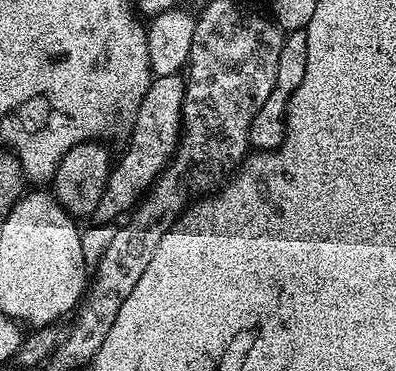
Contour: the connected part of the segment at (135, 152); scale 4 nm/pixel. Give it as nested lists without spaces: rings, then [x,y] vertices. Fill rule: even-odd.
[[[179,73],[171,76],[157,76],[148,86],[146,95],[142,98],[142,104],[133,115],[134,126],[126,152],[121,156],[117,166],[115,163],[109,171],[102,200],[90,215],[93,225],[111,225],[118,220],[116,219],[118,216],[131,211],[167,165],[174,138],[183,129],[181,110],[185,96],[184,79],[185,77]]]

